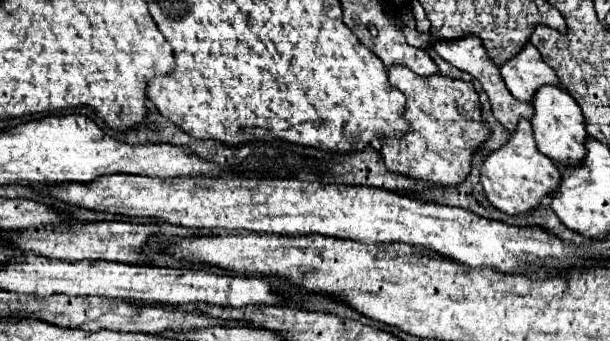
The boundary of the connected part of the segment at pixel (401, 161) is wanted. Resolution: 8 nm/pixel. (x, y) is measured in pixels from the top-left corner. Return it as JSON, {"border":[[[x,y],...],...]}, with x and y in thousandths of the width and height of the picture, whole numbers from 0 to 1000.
{"border":[[[641,191],[634,214],[638,243],[667,284],[664,349],[670,367],[670,384],[661,402],[625,408],[625,455],[634,496],[723,543],[749,543],[762,531],[775,449],[802,396],[802,372],[785,361],[792,355],[789,308],[775,243],[736,232],[723,214],[690,226],[661,191]]]}

